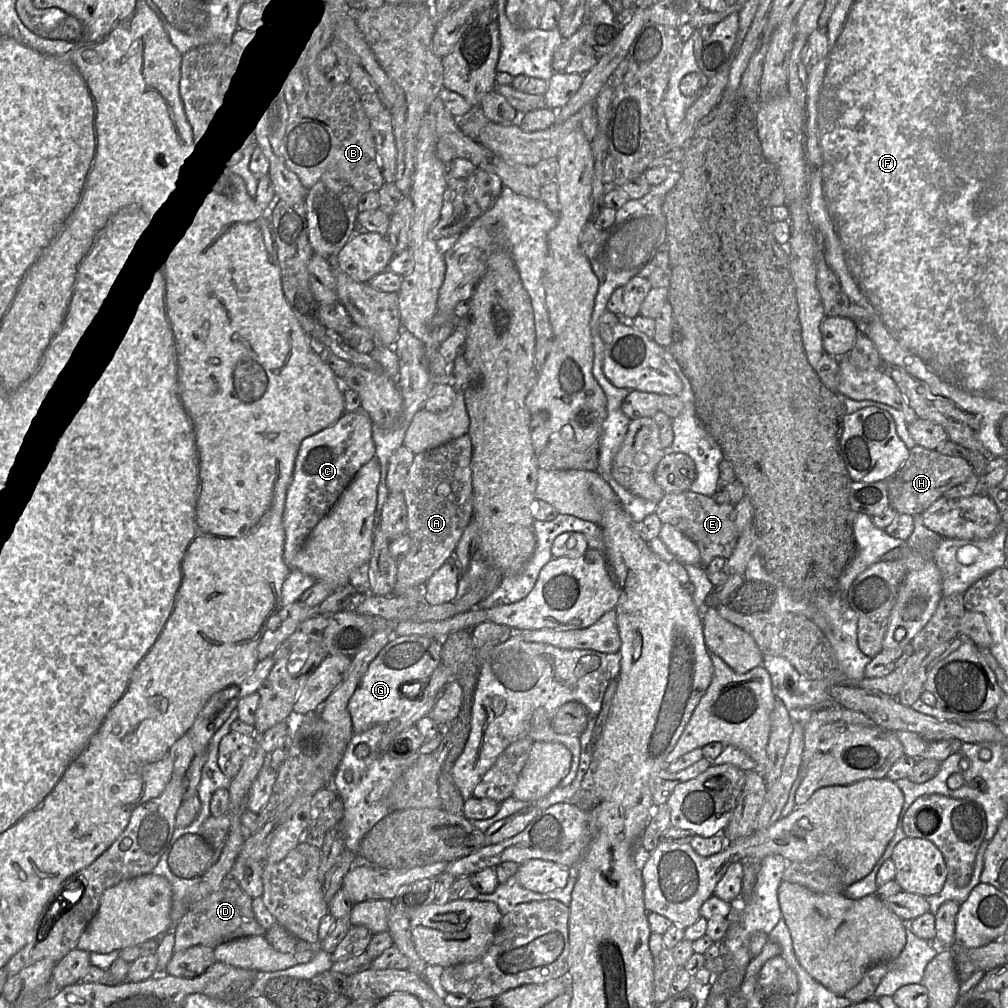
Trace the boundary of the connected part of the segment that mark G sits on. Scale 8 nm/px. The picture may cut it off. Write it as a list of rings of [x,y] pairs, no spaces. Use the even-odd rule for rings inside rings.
[[[393,636],[369,664],[349,700],[348,711],[353,733],[362,733],[375,724],[389,722],[410,710],[416,701],[410,701],[409,697],[416,694],[416,689],[414,686],[409,688],[409,684],[413,681],[422,684],[428,682],[433,671],[441,663],[441,650],[442,640],[429,636]]]

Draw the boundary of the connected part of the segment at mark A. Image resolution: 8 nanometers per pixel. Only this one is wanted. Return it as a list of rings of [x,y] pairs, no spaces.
[[[464,434],[415,455],[402,489],[411,544],[406,556],[397,565],[392,595],[402,596],[412,586],[424,586],[430,576],[454,555],[465,528],[474,517],[472,452],[471,438]]]

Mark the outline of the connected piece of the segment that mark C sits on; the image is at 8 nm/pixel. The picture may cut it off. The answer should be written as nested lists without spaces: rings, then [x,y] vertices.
[[[365,411],[345,412],[336,423],[301,442],[295,459],[292,480],[287,488],[282,516],[285,531],[283,560],[291,569],[293,569],[293,559],[309,533],[329,512],[359,469],[375,456],[372,426],[373,421]]]

